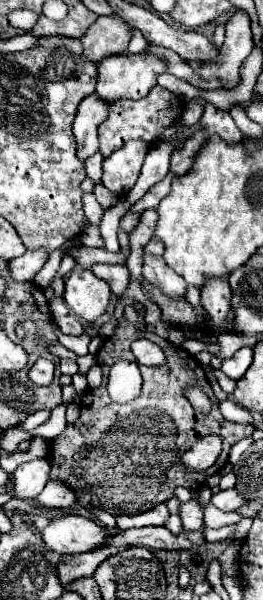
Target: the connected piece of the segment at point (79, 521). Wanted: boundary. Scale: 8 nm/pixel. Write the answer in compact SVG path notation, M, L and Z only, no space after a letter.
M67 514L63 518L51 518L41 530L41 538L49 550L59 554L89 552L107 540L109 530L95 520L81 514Z

